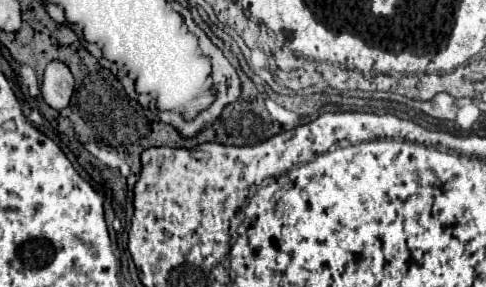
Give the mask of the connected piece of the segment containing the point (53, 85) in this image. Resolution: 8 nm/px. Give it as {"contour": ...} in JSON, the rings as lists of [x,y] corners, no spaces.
{"contour":[[[51,61],[45,67],[45,75],[41,83],[41,95],[45,103],[53,109],[65,109],[69,105],[73,89],[75,89],[75,81],[69,67],[61,61]]]}

